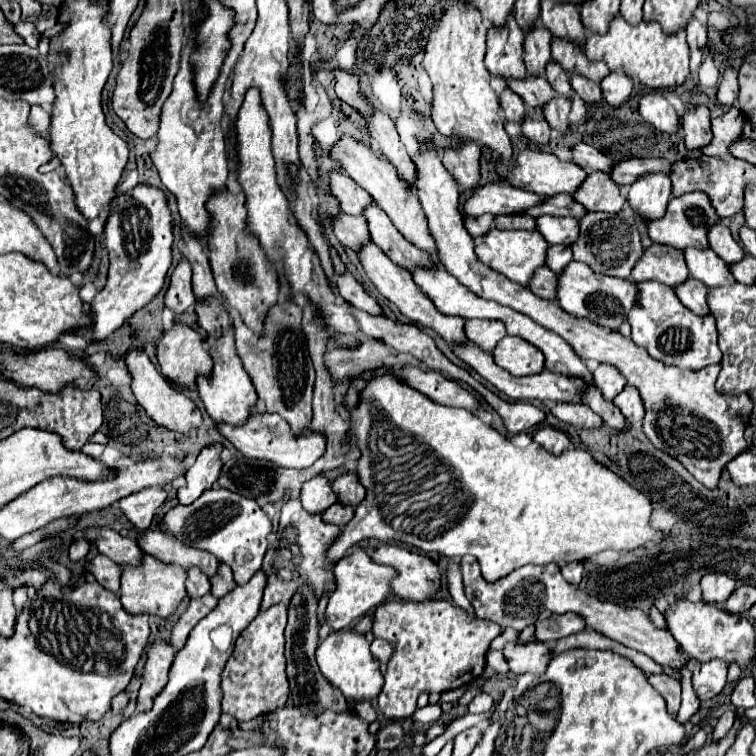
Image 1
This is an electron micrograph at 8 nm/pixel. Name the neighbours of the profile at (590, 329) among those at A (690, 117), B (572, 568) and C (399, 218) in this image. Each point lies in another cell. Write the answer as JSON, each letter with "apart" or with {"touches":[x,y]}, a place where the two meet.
{"A":"apart","B":"apart","C":{"touches":[427,223]}}

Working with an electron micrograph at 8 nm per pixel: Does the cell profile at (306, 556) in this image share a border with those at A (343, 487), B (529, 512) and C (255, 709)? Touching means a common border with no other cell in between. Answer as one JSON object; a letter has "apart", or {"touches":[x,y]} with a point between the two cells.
{"A":"apart","B":{"touches":[327,549]},"C":{"touches":[275,604]}}

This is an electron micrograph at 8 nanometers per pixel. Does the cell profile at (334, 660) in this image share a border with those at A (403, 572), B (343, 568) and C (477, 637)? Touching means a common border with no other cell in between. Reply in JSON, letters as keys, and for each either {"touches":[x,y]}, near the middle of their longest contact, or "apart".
{"A":"apart","B":{"touches":[339,629]},"C":{"touches":[382,686]}}

